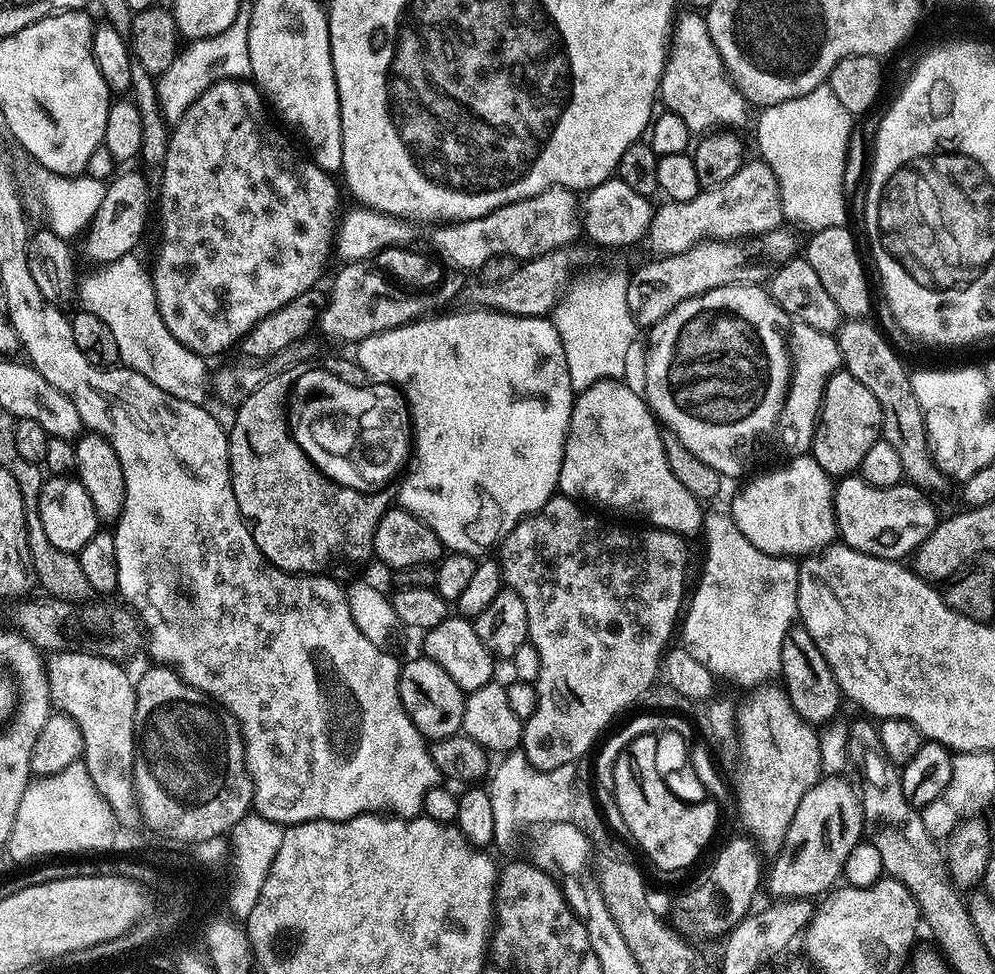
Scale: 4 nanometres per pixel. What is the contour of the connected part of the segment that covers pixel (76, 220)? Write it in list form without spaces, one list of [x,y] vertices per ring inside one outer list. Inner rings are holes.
[[[13,143],[11,147],[10,156],[16,179],[22,185],[27,199],[36,200],[37,206],[44,211],[43,223],[51,232],[58,234],[58,238],[69,242],[75,241],[75,236],[77,235],[77,239],[87,229],[94,214],[98,214],[98,206],[102,206],[104,197],[105,181],[95,180],[87,174],[73,178],[59,176],[46,170],[46,166],[42,166],[42,162],[32,157],[22,145]]]

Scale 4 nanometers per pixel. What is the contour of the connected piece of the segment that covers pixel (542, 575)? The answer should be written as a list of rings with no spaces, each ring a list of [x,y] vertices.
[[[563,494],[551,496],[551,498],[548,499],[548,501],[545,502],[545,504],[539,508],[536,513],[534,513],[534,515],[528,516],[525,518],[525,520],[519,520],[514,526],[514,530],[510,530],[510,534],[504,537],[498,548],[498,553],[500,552],[500,554],[498,554],[498,561],[503,571],[503,583],[507,585],[507,587],[514,589],[518,594],[518,598],[522,598],[522,603],[526,605],[526,618],[528,619],[528,643],[534,646],[534,650],[538,650],[538,658],[542,658],[542,670],[540,671],[540,677],[537,678],[535,682],[536,692],[538,693],[538,706],[534,710],[534,714],[530,717],[530,719],[524,721],[524,739],[522,741],[522,751],[525,758],[527,758],[530,763],[532,763],[538,770],[542,772],[558,770],[558,766],[566,766],[567,764],[575,765],[577,763],[576,760],[582,759],[588,751],[591,753],[594,745],[601,739],[600,731],[602,731],[603,728],[606,727],[607,724],[610,723],[611,720],[623,710],[623,708],[630,707],[631,704],[639,698],[639,696],[644,696],[648,691],[651,690],[652,683],[655,682],[656,676],[658,680],[658,677],[661,675],[664,654],[668,651],[670,645],[673,643],[672,631],[674,631],[675,628],[677,631],[678,621],[682,616],[682,609],[686,604],[686,592],[684,596],[684,571],[686,571],[688,568],[688,548],[686,545],[684,545],[687,544],[685,537],[678,536],[674,532],[667,532],[661,528],[654,528],[651,526],[645,527],[643,529],[645,532],[627,532],[627,530],[624,528],[615,528],[615,526],[612,524],[603,524],[598,517],[591,516],[591,514],[588,512],[583,512],[583,510],[580,509],[576,504],[579,503],[577,503],[577,501],[570,496],[565,496]]]

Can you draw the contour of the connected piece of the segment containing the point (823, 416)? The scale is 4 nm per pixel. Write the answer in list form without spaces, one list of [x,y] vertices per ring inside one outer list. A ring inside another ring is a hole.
[[[847,370],[834,373],[826,382],[824,387],[824,401],[820,403],[820,415],[816,421],[816,433],[812,435],[812,447],[810,455],[826,470],[833,478],[843,478],[853,475],[859,469],[862,458],[870,451],[870,446],[874,446],[876,440],[881,439],[884,419],[882,410],[878,406],[878,398],[858,382]]]

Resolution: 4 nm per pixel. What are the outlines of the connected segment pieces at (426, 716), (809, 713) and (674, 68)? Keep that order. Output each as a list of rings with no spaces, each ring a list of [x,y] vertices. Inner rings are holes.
[[[427,658],[412,660],[400,669],[400,697],[402,706],[414,722],[414,726],[424,735],[425,741],[450,738],[464,727],[464,702],[466,693],[438,666],[438,662]]]
[[[802,626],[793,627],[784,643],[780,676],[782,687],[788,693],[794,710],[806,723],[813,726],[824,726],[835,721],[832,719],[839,714],[840,700],[842,701],[840,687],[826,658],[822,658],[822,650],[814,646],[814,638],[810,638],[810,634]]]
[[[692,10],[685,13],[674,24],[668,60],[660,79],[659,99],[663,107],[678,114],[678,118],[682,118],[682,122],[686,122],[694,134],[708,134],[713,130],[738,130],[734,128],[742,127],[748,120],[750,105],[736,88],[728,68],[718,54],[718,46],[714,46],[714,38],[710,38],[707,19]]]

